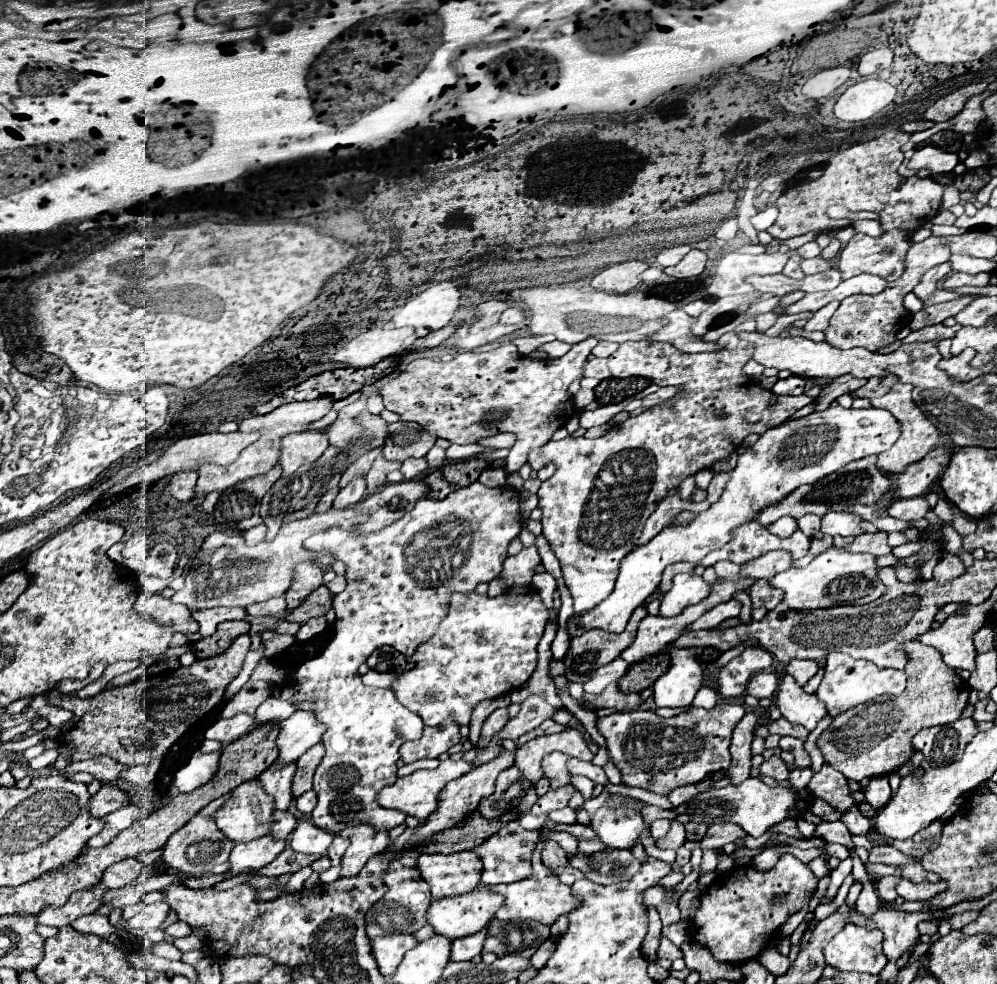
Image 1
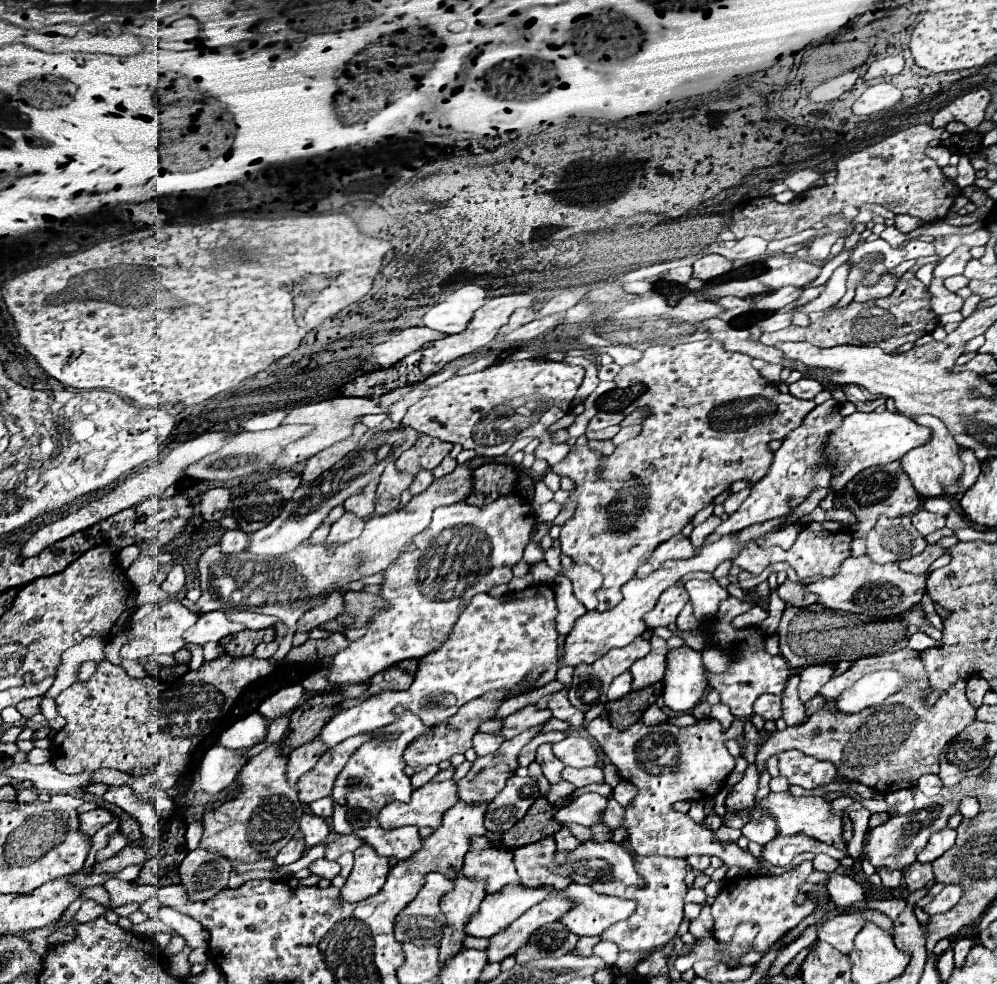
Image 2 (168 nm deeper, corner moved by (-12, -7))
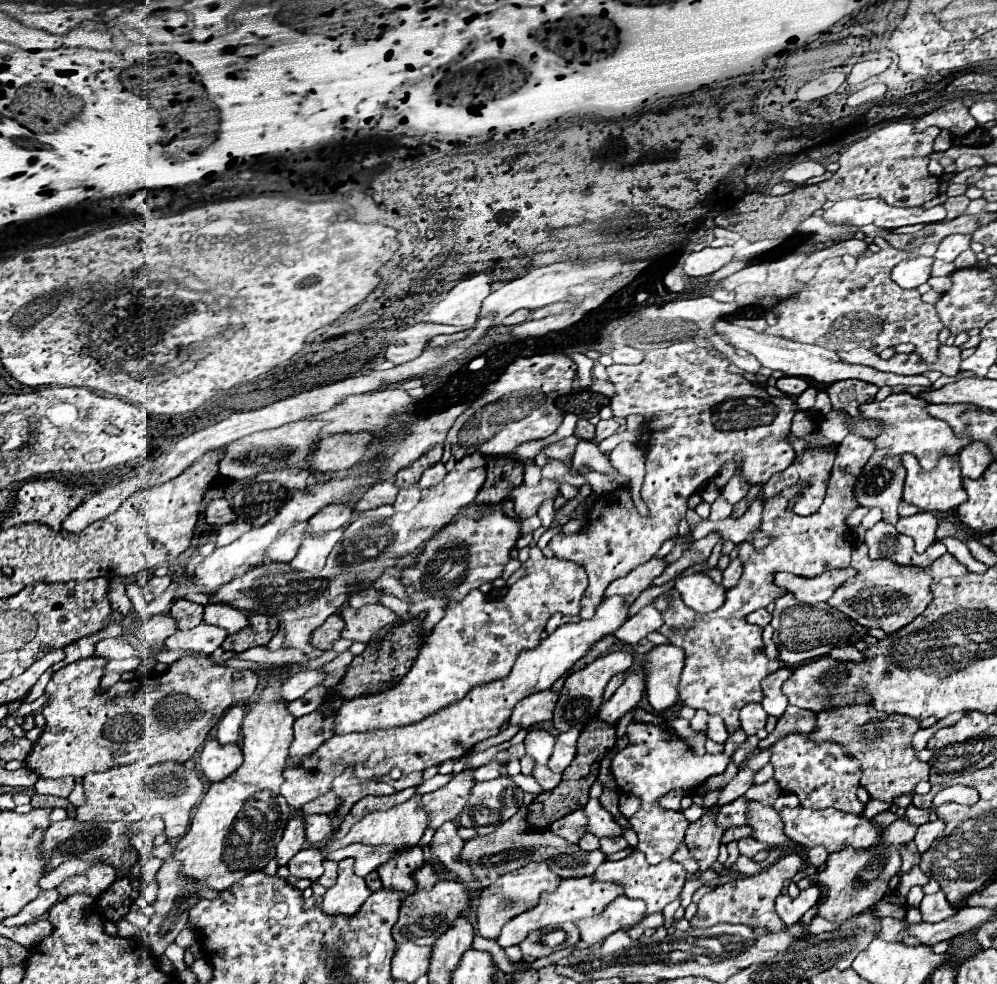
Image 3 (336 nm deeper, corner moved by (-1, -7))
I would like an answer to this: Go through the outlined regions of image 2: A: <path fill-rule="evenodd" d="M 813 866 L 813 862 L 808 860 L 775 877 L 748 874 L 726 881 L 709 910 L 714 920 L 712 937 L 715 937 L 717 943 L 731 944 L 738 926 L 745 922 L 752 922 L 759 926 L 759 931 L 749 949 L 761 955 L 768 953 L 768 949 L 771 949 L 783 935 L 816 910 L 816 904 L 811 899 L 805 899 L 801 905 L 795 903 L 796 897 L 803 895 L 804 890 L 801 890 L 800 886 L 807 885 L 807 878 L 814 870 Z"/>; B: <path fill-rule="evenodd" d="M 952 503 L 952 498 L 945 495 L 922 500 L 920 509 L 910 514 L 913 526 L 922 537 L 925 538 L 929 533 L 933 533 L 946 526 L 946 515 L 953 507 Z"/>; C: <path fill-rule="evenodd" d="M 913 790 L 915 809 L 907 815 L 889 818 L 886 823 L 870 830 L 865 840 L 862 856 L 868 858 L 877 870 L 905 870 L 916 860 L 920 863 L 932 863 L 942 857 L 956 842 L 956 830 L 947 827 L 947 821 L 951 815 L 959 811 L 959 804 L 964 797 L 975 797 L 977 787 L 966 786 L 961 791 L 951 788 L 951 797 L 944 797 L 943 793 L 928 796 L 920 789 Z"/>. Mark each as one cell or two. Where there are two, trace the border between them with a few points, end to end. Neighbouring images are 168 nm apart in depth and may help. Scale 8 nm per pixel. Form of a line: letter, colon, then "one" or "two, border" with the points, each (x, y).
A: one
B: two, border (921, 507), (942, 514), (945, 517)
C: two, border (946, 827), (930, 836), (927, 843), (916, 855), (916, 859)

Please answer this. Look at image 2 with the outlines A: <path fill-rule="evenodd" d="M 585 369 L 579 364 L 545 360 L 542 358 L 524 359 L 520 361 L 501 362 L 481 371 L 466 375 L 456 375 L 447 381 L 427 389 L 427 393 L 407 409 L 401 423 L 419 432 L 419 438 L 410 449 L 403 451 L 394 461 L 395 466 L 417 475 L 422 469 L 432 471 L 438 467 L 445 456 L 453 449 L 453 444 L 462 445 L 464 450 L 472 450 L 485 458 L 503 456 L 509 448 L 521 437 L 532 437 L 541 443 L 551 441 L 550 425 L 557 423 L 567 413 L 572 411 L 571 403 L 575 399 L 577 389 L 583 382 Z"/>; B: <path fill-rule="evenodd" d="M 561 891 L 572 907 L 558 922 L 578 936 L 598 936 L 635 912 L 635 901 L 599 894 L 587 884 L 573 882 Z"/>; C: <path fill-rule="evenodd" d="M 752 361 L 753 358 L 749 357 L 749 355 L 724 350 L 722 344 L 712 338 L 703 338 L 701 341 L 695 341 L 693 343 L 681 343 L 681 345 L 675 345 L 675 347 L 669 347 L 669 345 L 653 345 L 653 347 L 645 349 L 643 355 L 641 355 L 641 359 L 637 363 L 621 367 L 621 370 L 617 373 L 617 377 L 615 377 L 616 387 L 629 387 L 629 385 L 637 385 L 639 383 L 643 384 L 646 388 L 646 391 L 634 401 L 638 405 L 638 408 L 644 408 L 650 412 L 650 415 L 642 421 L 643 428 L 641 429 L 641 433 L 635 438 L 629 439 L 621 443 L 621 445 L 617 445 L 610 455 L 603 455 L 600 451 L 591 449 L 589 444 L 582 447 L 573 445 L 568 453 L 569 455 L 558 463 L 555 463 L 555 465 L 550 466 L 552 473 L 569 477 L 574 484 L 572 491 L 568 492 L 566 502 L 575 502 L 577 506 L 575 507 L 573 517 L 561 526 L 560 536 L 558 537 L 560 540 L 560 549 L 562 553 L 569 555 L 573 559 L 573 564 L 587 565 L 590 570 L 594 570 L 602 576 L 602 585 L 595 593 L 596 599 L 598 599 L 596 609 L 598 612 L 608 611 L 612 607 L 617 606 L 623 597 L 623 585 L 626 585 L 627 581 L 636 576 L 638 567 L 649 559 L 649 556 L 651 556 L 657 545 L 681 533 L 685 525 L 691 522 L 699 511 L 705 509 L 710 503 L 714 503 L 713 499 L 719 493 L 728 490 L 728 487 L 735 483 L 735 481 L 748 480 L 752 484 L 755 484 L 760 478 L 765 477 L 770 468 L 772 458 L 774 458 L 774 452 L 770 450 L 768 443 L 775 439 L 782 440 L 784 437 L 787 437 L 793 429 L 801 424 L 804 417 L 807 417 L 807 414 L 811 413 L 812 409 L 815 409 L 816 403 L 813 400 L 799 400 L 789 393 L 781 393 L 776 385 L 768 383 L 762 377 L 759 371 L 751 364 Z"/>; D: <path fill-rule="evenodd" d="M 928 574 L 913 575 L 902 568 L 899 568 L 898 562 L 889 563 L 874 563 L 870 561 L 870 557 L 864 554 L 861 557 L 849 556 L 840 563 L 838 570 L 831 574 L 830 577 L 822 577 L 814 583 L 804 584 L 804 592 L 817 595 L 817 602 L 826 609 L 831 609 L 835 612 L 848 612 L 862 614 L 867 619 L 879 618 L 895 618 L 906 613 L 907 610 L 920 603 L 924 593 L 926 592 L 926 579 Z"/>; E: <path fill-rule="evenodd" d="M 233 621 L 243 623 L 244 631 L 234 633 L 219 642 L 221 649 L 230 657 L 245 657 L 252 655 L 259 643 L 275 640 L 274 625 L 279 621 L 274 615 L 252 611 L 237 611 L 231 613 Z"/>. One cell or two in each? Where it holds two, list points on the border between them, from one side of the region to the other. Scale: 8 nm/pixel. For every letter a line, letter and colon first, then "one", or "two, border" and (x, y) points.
A: two, border (419, 433), (423, 432), (452, 444)
B: one
C: one
D: one
E: two, border (273, 627), (259, 628), (246, 628)

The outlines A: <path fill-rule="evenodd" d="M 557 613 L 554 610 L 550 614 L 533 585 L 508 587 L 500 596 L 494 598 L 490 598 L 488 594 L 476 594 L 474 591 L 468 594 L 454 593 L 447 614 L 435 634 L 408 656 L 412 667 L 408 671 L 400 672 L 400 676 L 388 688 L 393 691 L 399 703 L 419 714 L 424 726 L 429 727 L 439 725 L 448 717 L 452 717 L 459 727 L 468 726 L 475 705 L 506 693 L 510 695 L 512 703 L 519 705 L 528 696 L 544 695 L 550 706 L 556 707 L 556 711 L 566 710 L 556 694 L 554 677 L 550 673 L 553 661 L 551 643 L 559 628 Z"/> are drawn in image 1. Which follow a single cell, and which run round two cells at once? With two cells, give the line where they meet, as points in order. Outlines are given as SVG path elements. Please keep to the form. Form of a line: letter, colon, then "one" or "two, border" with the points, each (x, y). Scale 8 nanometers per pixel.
A: two, border (549, 613), (537, 645), (537, 663), (526, 682), (509, 694)

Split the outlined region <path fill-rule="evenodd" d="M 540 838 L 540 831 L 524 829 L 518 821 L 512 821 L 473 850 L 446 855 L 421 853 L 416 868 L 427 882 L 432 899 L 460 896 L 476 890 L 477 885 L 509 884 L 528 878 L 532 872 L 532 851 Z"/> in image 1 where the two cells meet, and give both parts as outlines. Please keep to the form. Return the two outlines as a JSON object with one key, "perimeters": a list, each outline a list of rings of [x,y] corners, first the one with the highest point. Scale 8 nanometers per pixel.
{"perimeters":[[[[512,821],[499,829],[491,838],[483,841],[483,845],[476,846],[473,853],[477,854],[482,862],[480,885],[509,884],[528,878],[532,872],[532,851],[540,838],[540,831],[524,829],[518,821]]],[[[473,850],[456,852],[453,854],[426,854],[418,856],[418,868],[422,880],[427,882],[432,899],[442,899],[451,896],[460,896],[477,889],[482,876],[482,862]]]]}

